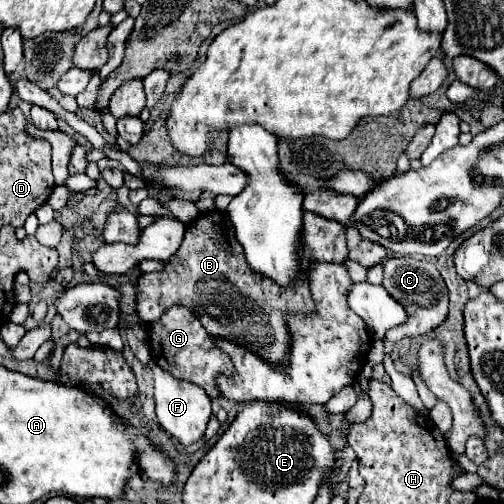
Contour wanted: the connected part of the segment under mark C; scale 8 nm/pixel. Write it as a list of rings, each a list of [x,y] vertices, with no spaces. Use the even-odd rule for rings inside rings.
[[[401,256],[401,258],[387,258],[383,262],[383,282],[381,286],[389,292],[391,298],[395,298],[407,312],[407,320],[401,326],[391,328],[385,338],[389,342],[397,342],[405,336],[417,336],[425,334],[431,328],[439,326],[447,318],[447,286],[431,262],[415,260],[411,256]]]

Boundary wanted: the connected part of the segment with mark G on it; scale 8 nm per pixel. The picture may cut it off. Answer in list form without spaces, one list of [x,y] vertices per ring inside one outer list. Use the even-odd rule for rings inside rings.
[[[183,306],[169,308],[157,322],[151,324],[151,358],[163,370],[171,372],[175,378],[201,386],[211,398],[219,396],[215,376],[219,372],[227,372],[227,374],[233,372],[229,356],[215,346],[211,336],[205,334],[205,328],[197,320],[197,316]]]

